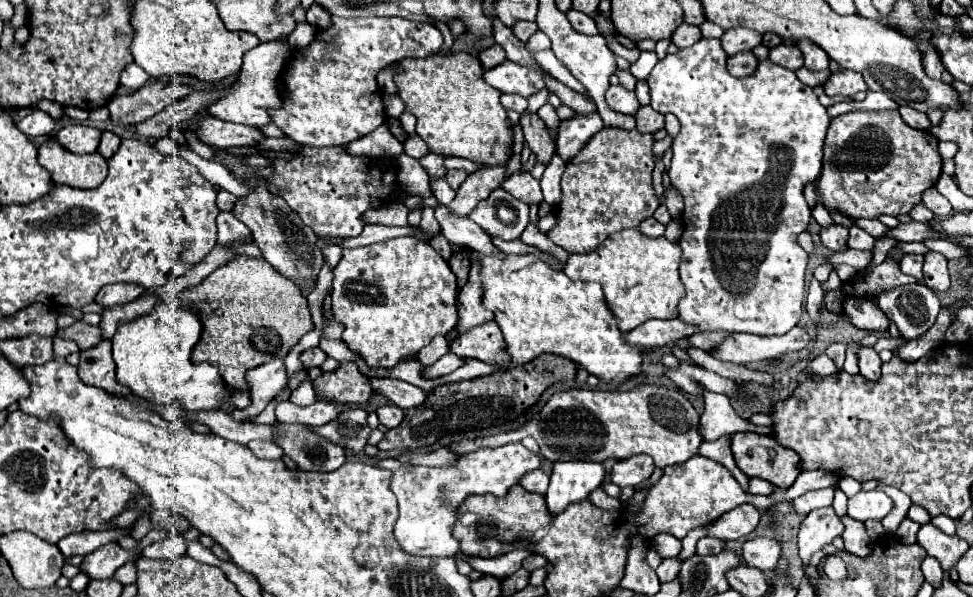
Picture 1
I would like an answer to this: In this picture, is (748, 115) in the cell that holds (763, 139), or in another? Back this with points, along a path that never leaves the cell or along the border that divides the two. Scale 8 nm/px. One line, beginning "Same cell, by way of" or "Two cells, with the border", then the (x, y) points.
Same cell, by way of (774, 131)

